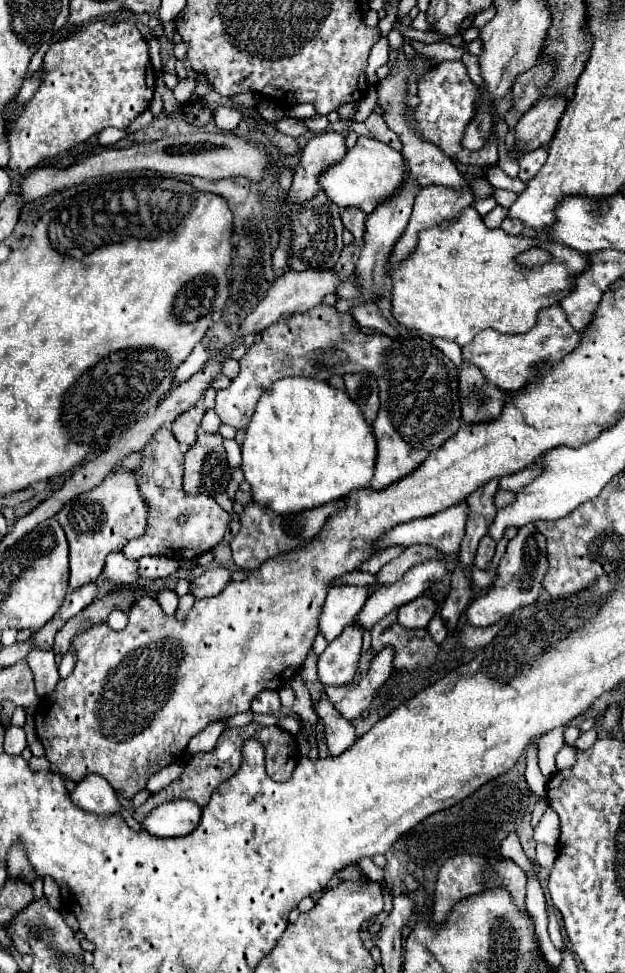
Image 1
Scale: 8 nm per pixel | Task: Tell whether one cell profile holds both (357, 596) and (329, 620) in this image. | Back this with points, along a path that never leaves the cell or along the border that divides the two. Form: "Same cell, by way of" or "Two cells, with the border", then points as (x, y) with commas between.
Same cell, by way of (329, 619)

